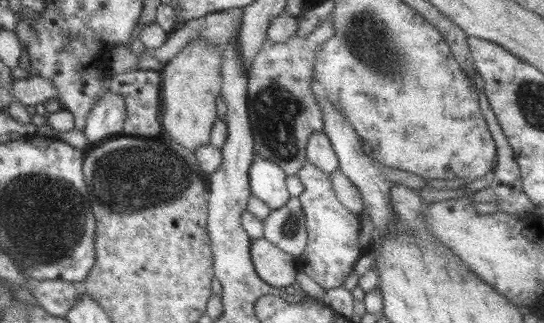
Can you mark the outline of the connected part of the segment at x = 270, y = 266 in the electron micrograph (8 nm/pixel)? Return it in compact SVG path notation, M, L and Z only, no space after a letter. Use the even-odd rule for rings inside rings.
M267 239L250 241L250 257L254 271L264 283L276 288L294 283L297 273L295 258L280 251Z

